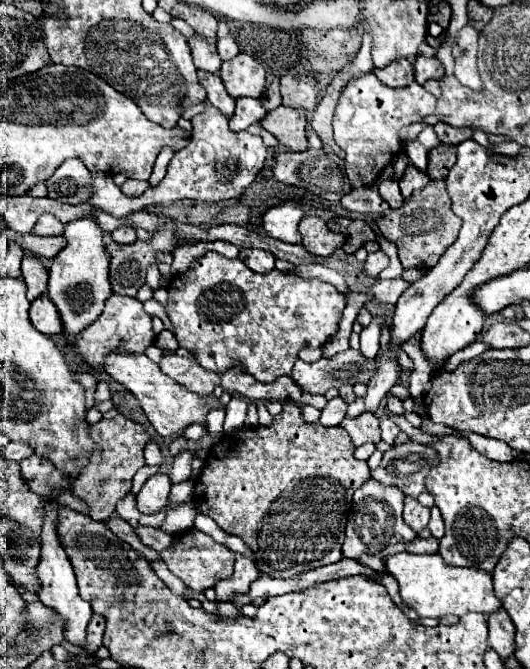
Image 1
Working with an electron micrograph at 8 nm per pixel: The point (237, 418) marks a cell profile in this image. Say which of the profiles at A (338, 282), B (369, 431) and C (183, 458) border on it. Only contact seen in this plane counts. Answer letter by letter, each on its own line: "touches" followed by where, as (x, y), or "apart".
A: apart
B: apart
C: apart

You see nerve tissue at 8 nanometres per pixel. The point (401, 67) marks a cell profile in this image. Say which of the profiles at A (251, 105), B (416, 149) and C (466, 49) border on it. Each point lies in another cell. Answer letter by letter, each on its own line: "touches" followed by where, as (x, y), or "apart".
A: apart
B: apart
C: apart

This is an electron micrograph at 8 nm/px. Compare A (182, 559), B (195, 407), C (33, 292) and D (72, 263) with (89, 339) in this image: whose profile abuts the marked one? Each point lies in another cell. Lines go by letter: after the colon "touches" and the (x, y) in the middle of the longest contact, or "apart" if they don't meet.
A: apart
B: touches (118, 351)
C: apart
D: touches (94, 321)

